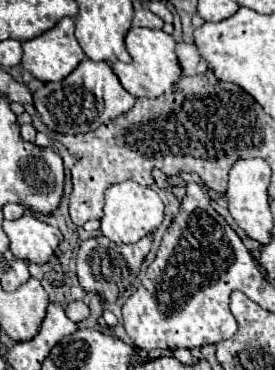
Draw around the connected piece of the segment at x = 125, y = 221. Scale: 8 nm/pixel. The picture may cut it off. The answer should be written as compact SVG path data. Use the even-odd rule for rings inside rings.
M120 182L106 190L106 204L104 204L104 218L102 222L102 234L116 242L116 244L132 244L144 238L148 232L156 230L164 218L164 204L160 196L150 190L148 186L140 186L136 182Z

